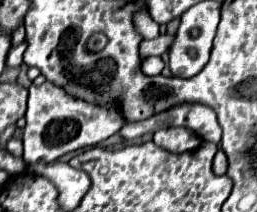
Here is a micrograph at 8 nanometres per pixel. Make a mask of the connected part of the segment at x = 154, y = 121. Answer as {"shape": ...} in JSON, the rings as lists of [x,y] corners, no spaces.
{"shape":[[[184,103],[169,108],[161,114],[155,114],[147,120],[127,122],[119,130],[119,136],[125,138],[125,140],[131,140],[135,136],[155,132],[155,130],[161,130],[161,128],[169,128],[169,126],[191,128],[199,138],[203,138],[207,142],[219,144],[219,140],[221,140],[221,126],[217,122],[215,110],[200,103]]]}

